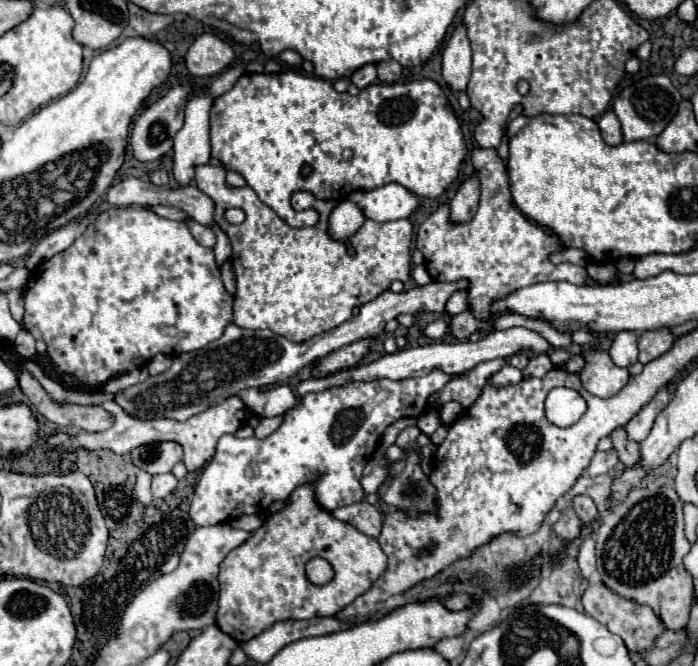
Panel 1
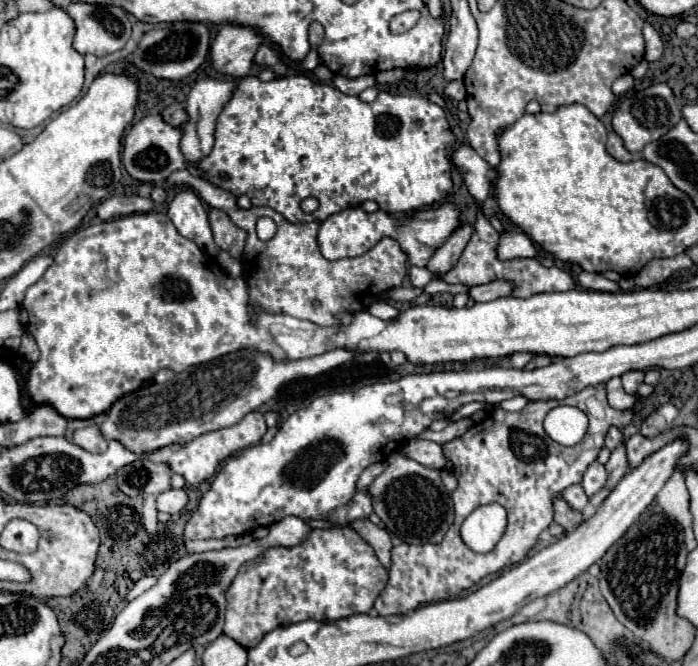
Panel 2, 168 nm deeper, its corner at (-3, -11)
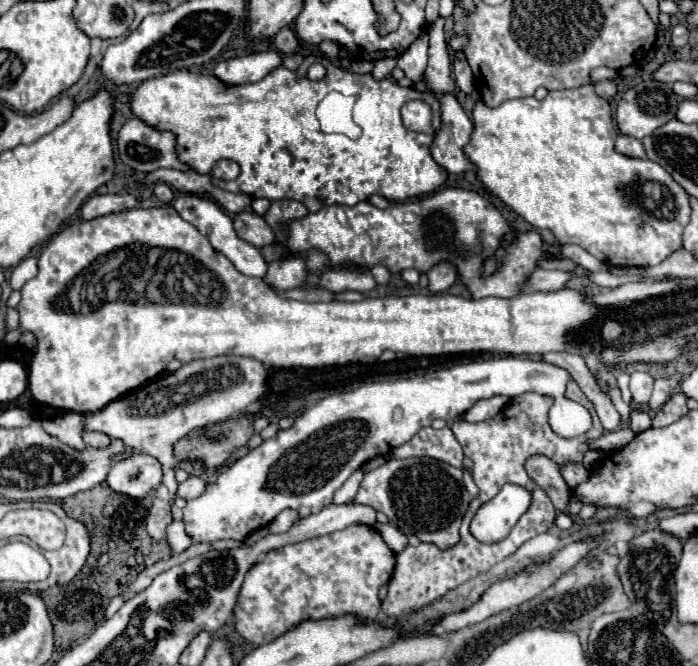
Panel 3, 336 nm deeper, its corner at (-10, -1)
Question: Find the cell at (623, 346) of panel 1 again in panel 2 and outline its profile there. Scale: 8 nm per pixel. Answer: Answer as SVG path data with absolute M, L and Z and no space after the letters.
M627 371L621 379L623 379L625 393L637 395L637 387L643 383L643 371Z

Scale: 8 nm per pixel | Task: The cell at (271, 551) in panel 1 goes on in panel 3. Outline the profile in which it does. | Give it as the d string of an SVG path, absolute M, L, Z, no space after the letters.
M350 525L342 531L286 545L278 551L268 551L262 563L252 565L244 577L238 603L234 609L234 627L248 643L258 647L274 641L278 635L282 635L284 631L292 629L294 625L306 619L324 619L352 613L368 621L374 621L378 619L380 611L378 589L392 577L392 571L394 571L394 553L388 549L388 545L384 545L380 533L376 533L376 529L370 525Z

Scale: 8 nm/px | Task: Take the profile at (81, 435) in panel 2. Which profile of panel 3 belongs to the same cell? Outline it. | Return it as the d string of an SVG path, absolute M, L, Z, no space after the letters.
M86 431L84 433L84 443L90 447L104 447L110 443L110 437L106 433L98 433L98 431Z

